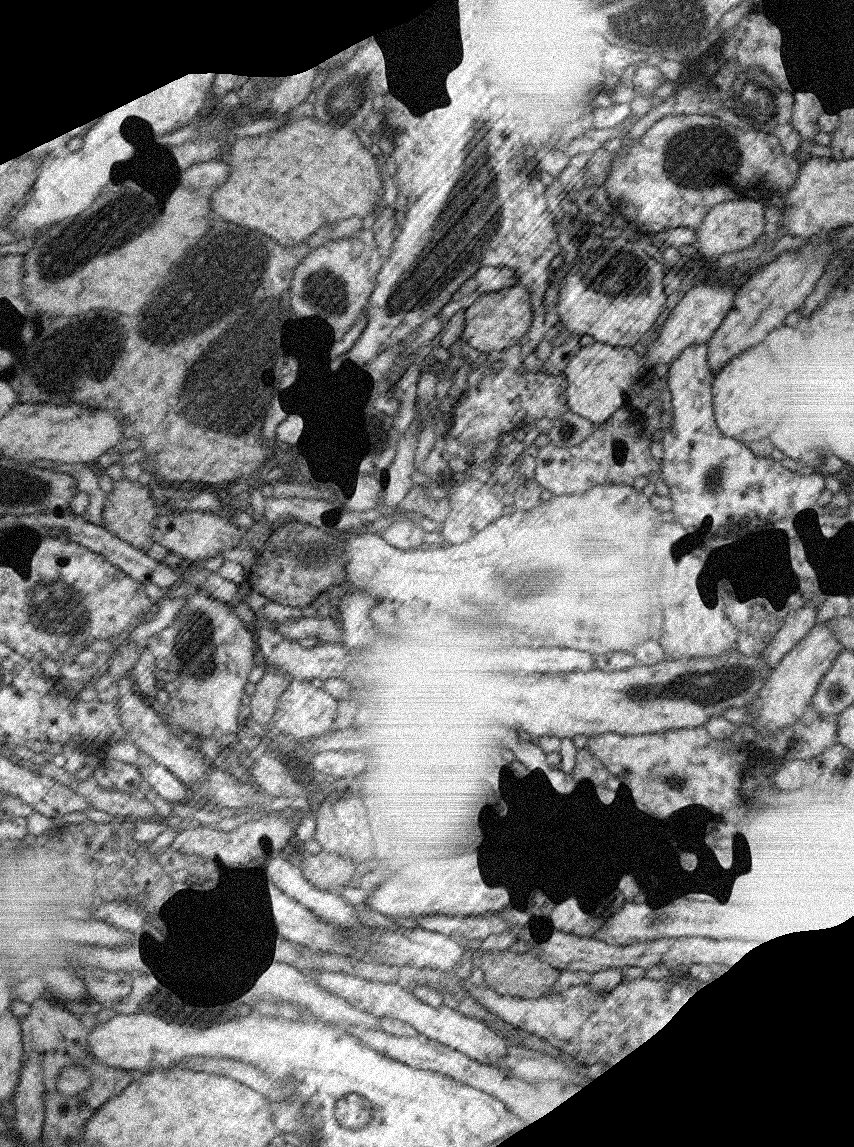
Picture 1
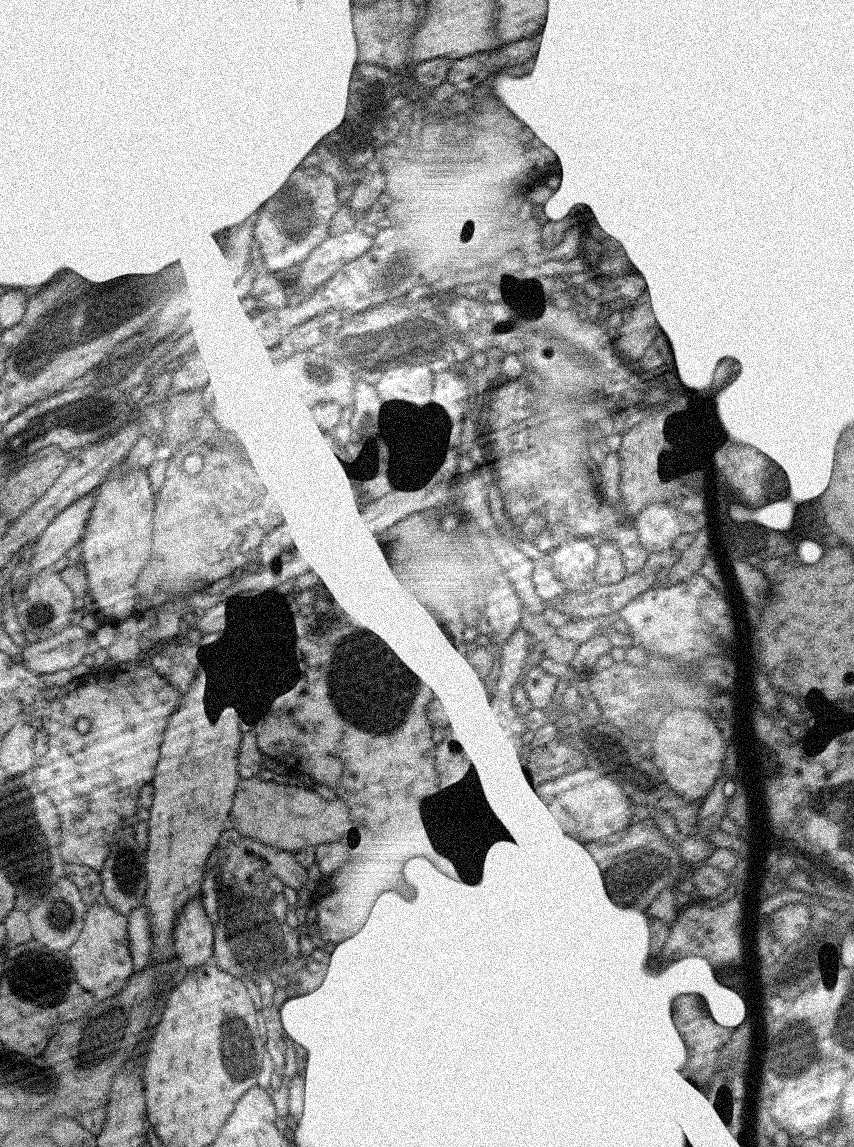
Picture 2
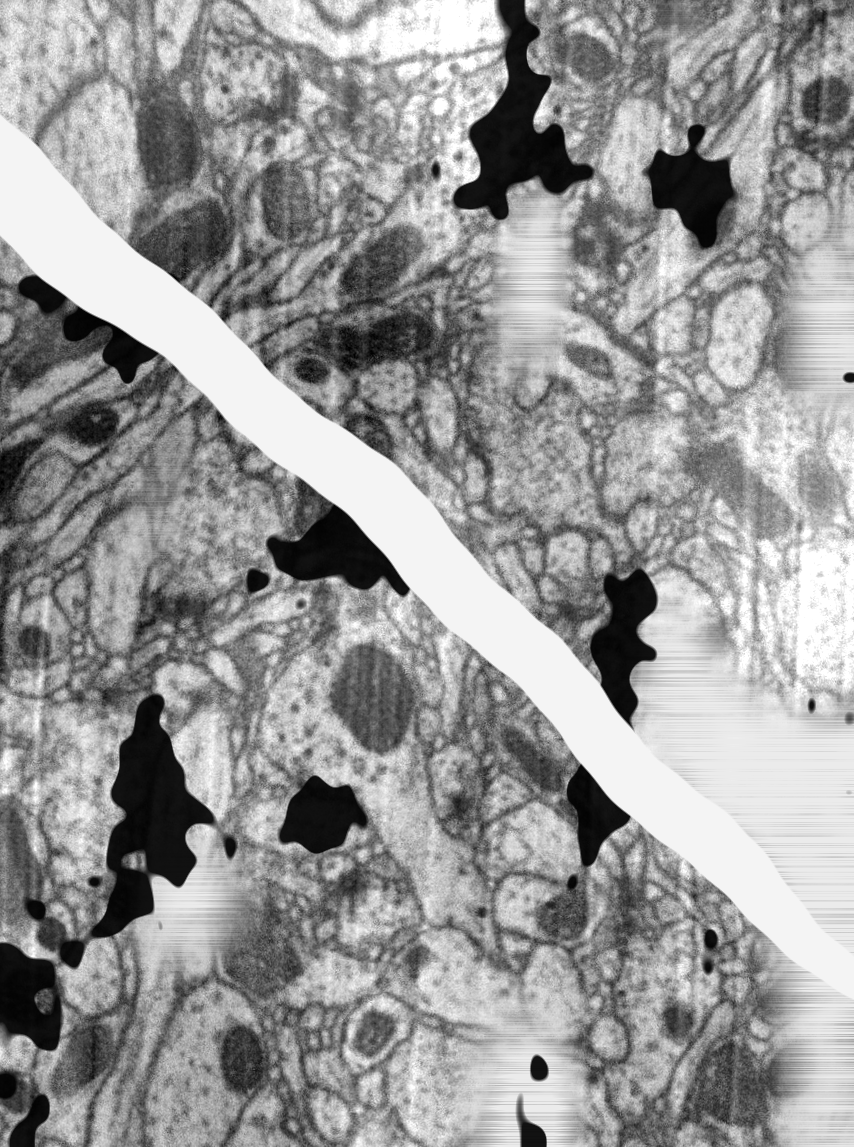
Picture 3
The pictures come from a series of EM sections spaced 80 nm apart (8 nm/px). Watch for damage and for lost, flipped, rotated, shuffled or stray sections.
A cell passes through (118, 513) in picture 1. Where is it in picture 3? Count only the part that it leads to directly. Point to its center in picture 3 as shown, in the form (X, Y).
(671, 330)

